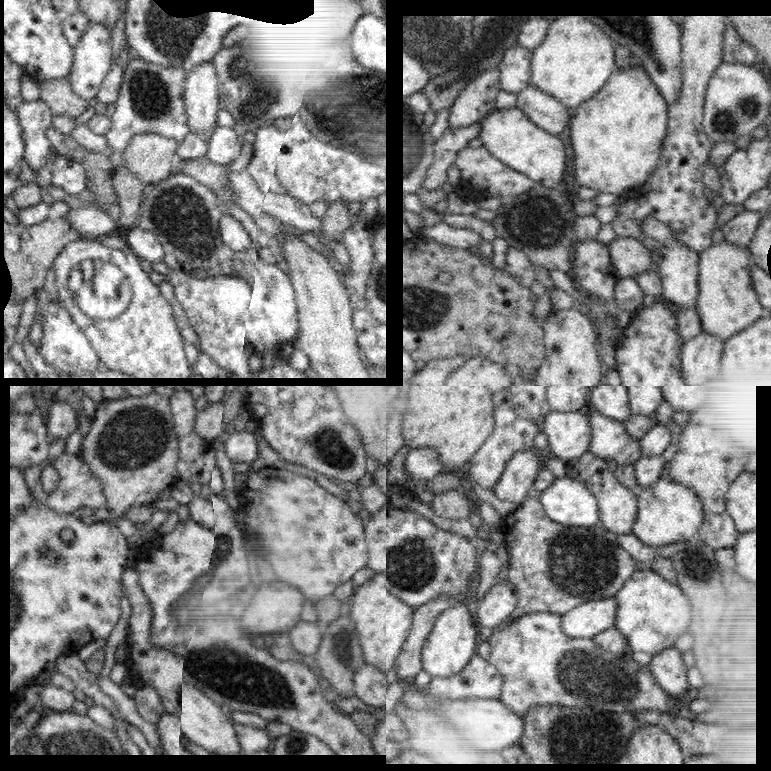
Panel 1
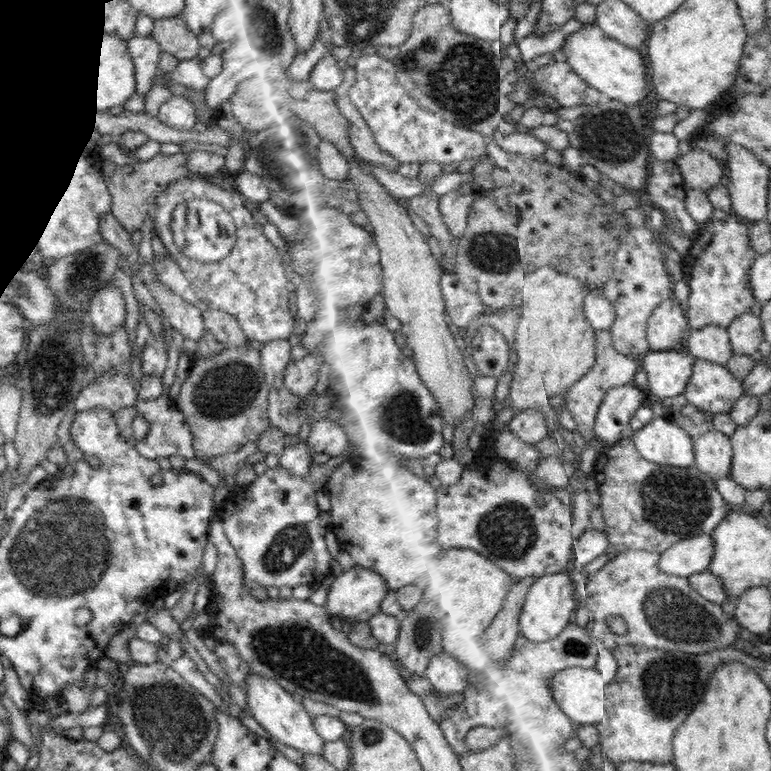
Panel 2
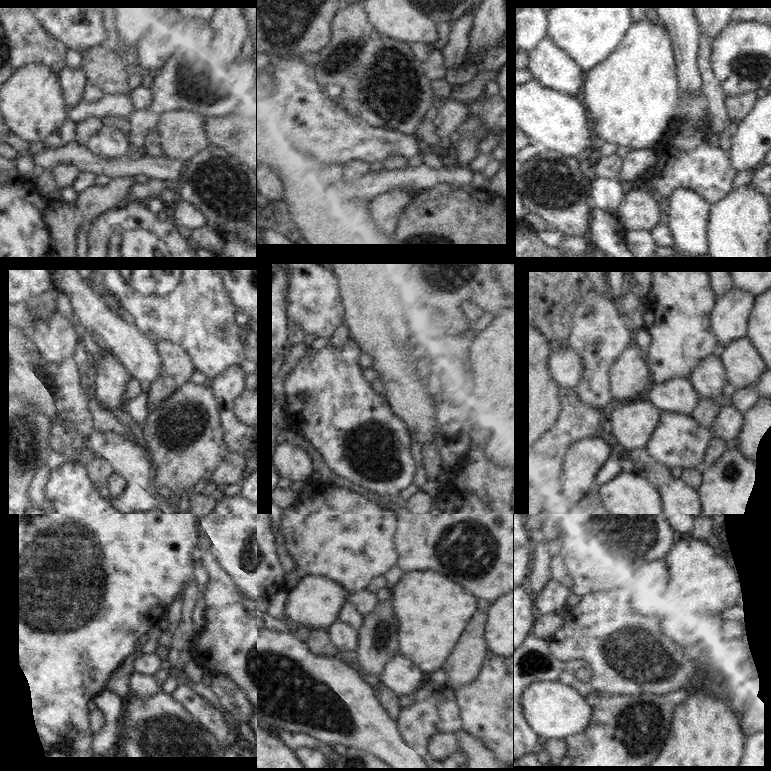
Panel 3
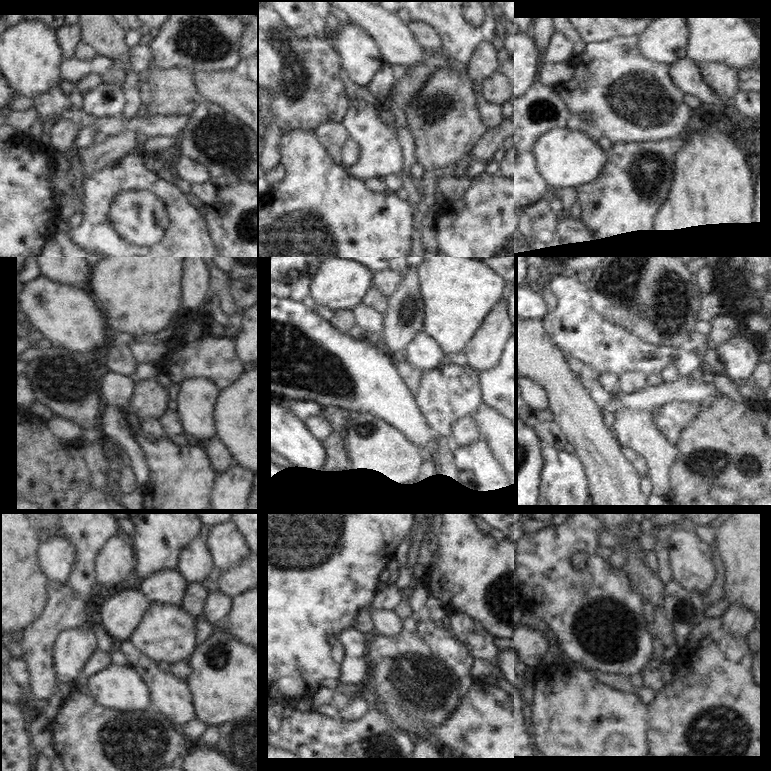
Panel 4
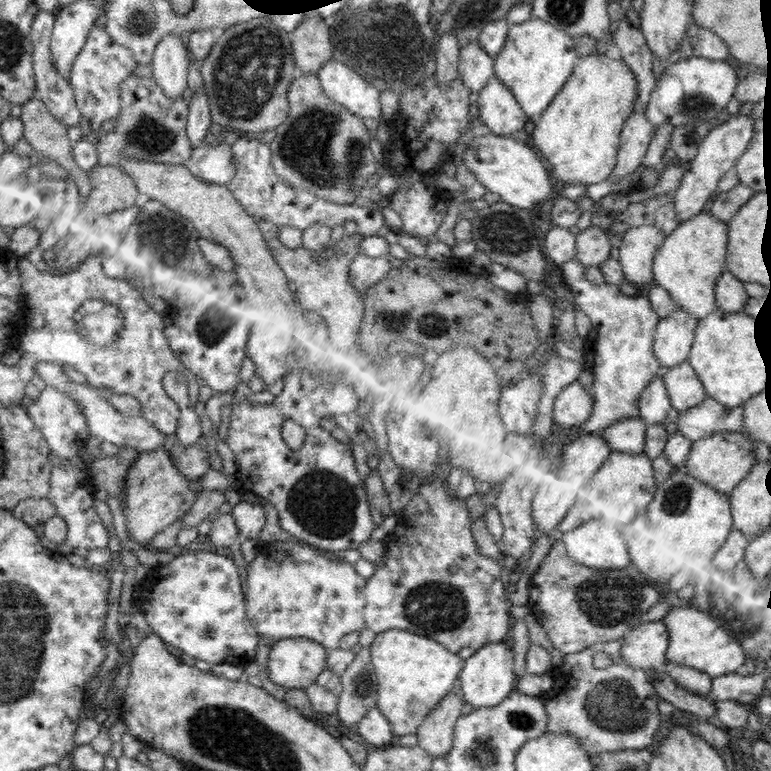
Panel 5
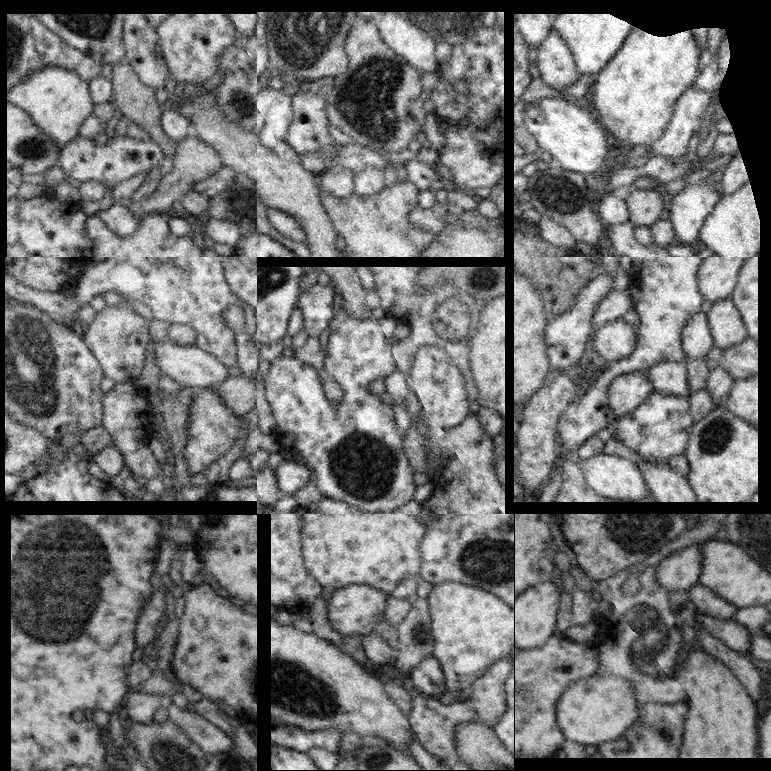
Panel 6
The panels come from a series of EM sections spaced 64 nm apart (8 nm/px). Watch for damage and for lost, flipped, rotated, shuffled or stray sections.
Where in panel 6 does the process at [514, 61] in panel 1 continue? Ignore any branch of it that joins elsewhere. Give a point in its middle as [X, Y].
[535, 24]

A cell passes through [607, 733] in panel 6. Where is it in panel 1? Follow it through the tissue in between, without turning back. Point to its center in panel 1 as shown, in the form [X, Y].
[490, 725]

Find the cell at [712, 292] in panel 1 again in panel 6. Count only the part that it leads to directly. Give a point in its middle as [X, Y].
[741, 224]

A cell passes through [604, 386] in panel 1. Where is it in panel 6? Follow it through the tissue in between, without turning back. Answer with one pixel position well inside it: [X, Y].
[672, 378]

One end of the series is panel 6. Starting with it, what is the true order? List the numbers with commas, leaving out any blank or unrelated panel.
6, 5, 4, 3, 2, 1

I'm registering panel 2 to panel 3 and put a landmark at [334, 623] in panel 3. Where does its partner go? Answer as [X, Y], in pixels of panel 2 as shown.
[379, 614]

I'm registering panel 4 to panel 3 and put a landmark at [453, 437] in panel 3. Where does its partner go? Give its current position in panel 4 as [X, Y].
[686, 615]

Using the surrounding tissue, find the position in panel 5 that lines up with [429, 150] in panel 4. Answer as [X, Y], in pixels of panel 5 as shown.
[132, 525]

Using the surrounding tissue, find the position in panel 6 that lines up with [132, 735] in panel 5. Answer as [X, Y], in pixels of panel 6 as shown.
[182, 681]

